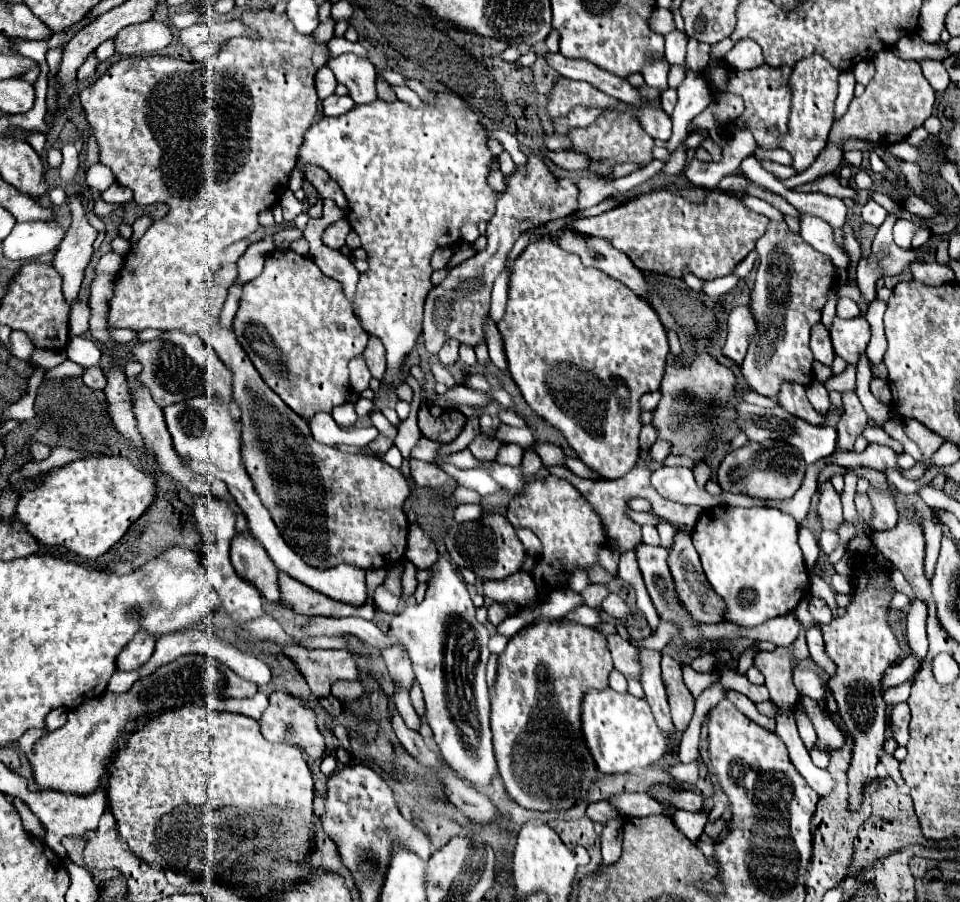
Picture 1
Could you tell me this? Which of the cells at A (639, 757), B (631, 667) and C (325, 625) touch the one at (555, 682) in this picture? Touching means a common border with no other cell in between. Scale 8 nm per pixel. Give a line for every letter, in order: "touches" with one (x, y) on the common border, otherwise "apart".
A: touches (581, 725)
B: touches (610, 652)
C: touches (492, 736)

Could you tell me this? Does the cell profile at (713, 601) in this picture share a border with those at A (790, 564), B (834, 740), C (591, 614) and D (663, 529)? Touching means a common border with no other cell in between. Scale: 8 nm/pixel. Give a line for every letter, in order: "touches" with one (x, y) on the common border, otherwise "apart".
A: touches (706, 576)
B: apart
C: apart
D: touches (673, 540)

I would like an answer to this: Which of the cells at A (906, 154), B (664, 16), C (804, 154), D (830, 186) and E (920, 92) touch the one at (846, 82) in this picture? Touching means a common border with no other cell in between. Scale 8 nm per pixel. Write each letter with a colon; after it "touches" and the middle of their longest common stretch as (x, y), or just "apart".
A: apart
B: apart
C: touches (836, 96)
D: apart
E: touches (846, 109)

